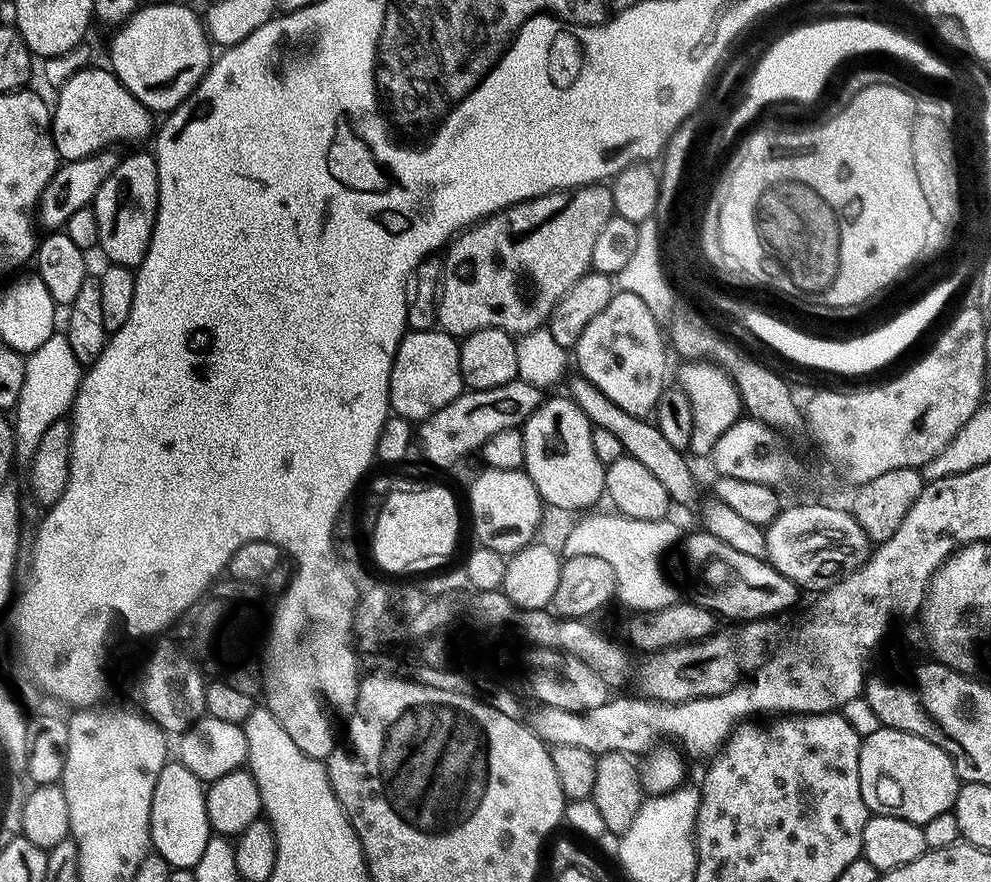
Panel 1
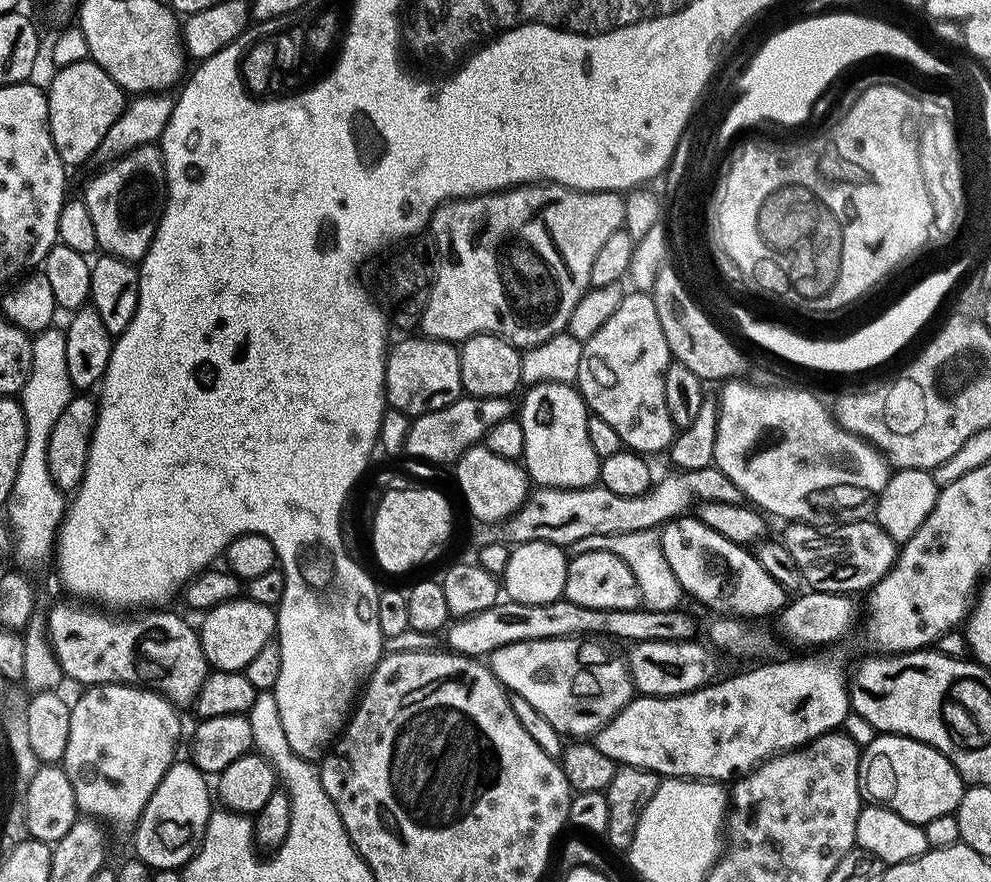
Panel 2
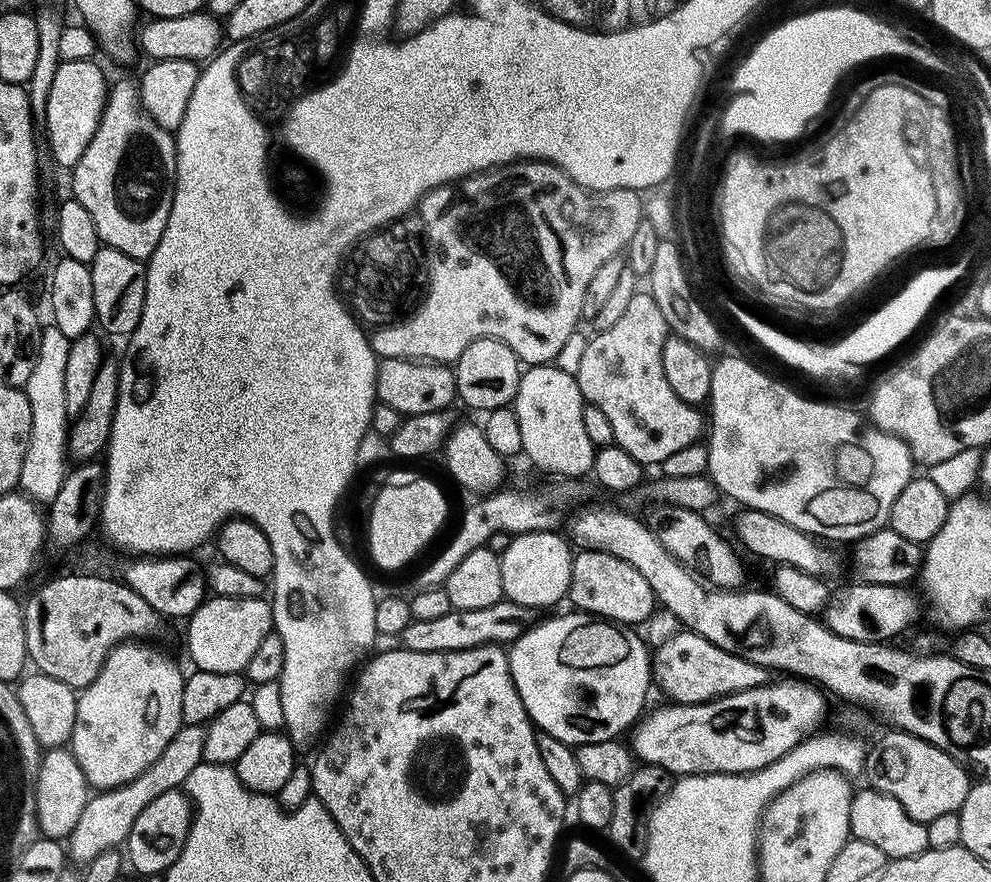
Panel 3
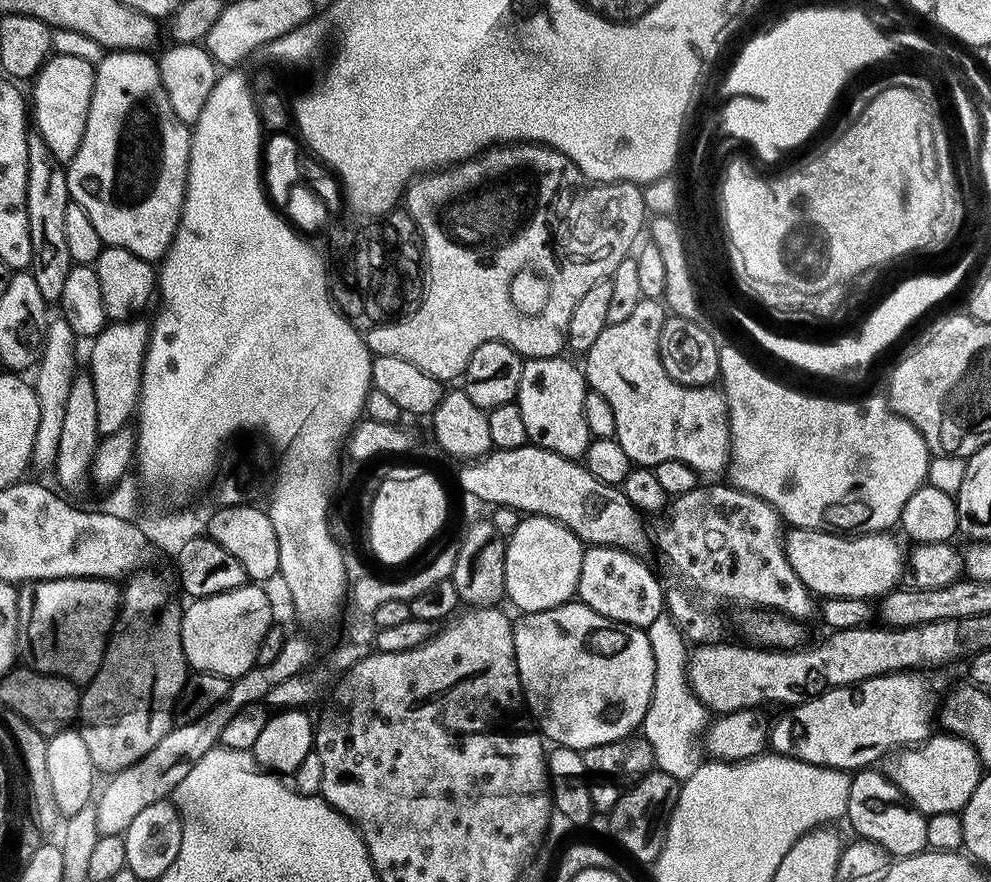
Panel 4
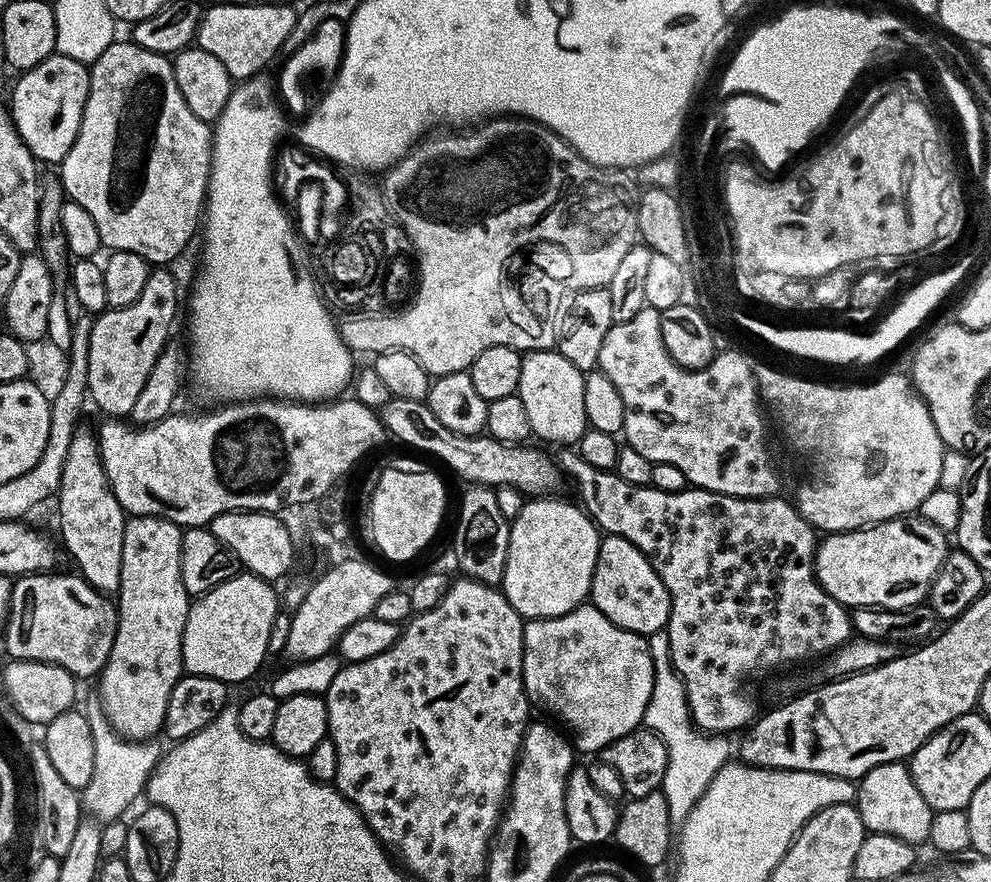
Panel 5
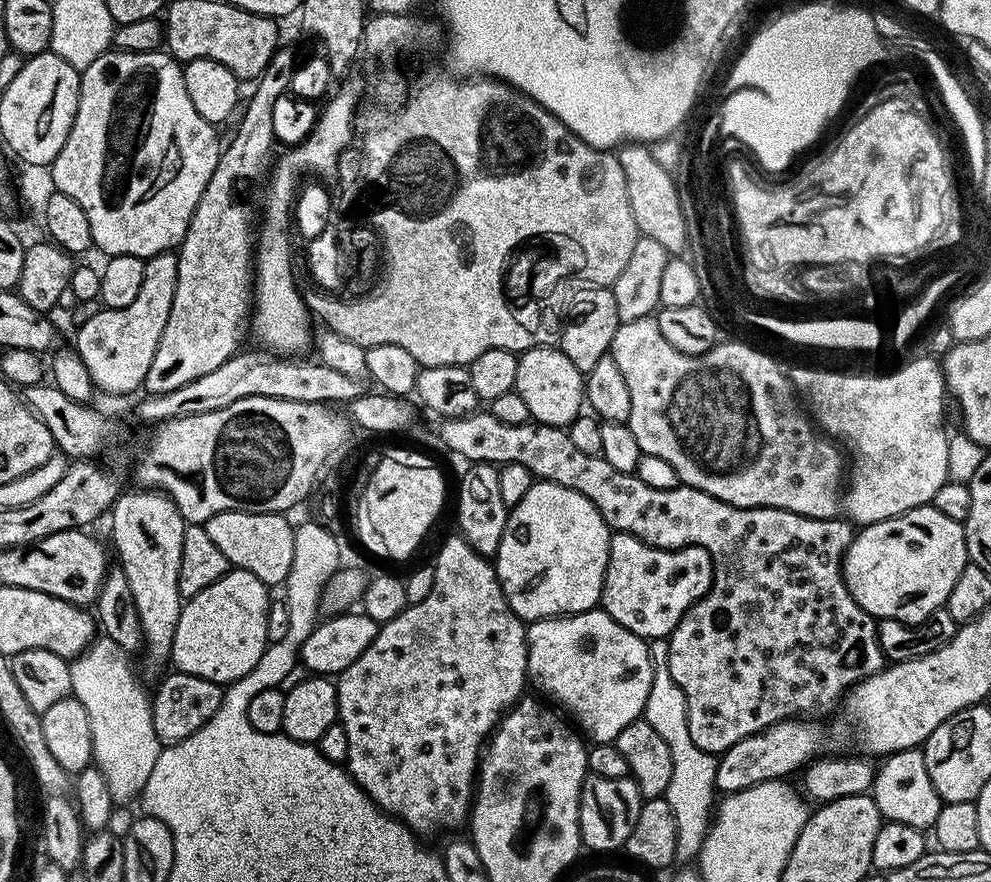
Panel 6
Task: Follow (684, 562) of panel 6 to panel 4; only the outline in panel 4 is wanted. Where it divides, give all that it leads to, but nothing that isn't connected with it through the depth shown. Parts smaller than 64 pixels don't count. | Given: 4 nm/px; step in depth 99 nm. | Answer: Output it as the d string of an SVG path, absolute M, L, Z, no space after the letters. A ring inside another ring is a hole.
M585 547L576 587L579 603L590 606L590 610L613 620L615 624L648 629L665 611L666 588L660 585L659 578L640 560L643 559L637 553L621 548Z

